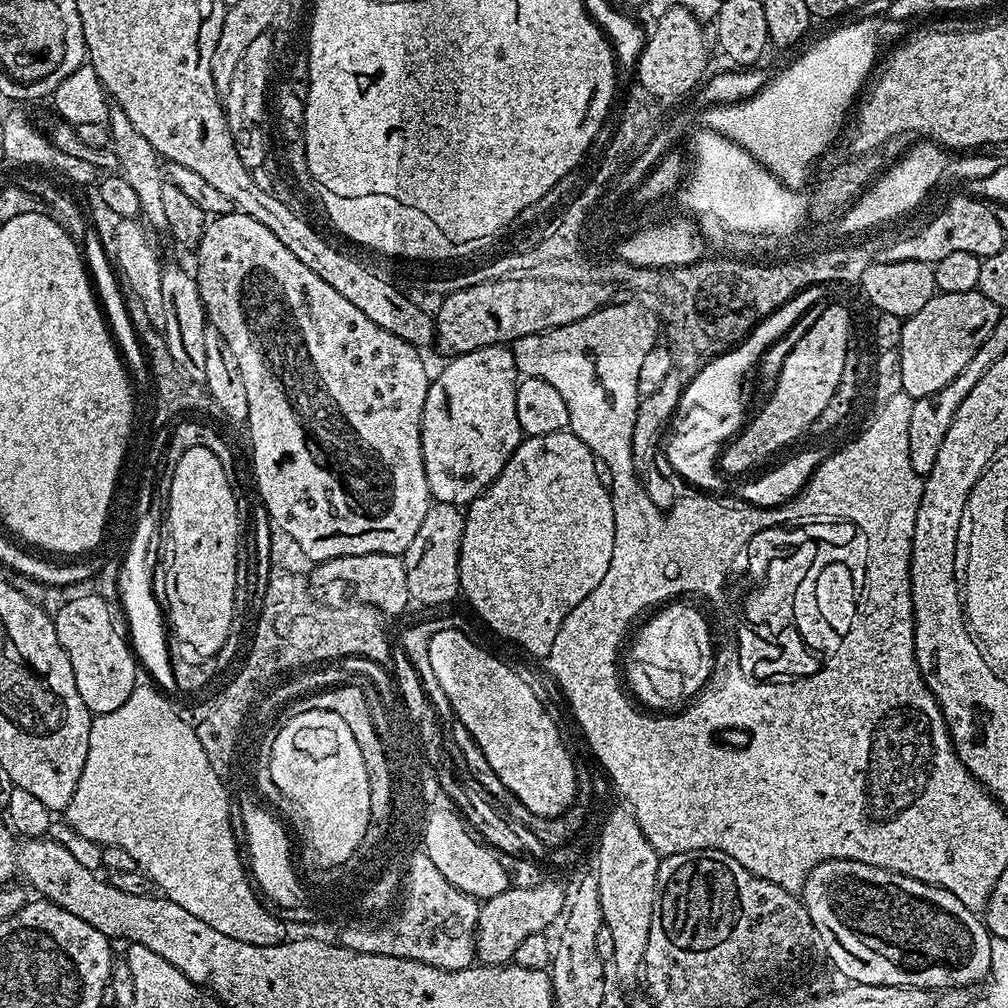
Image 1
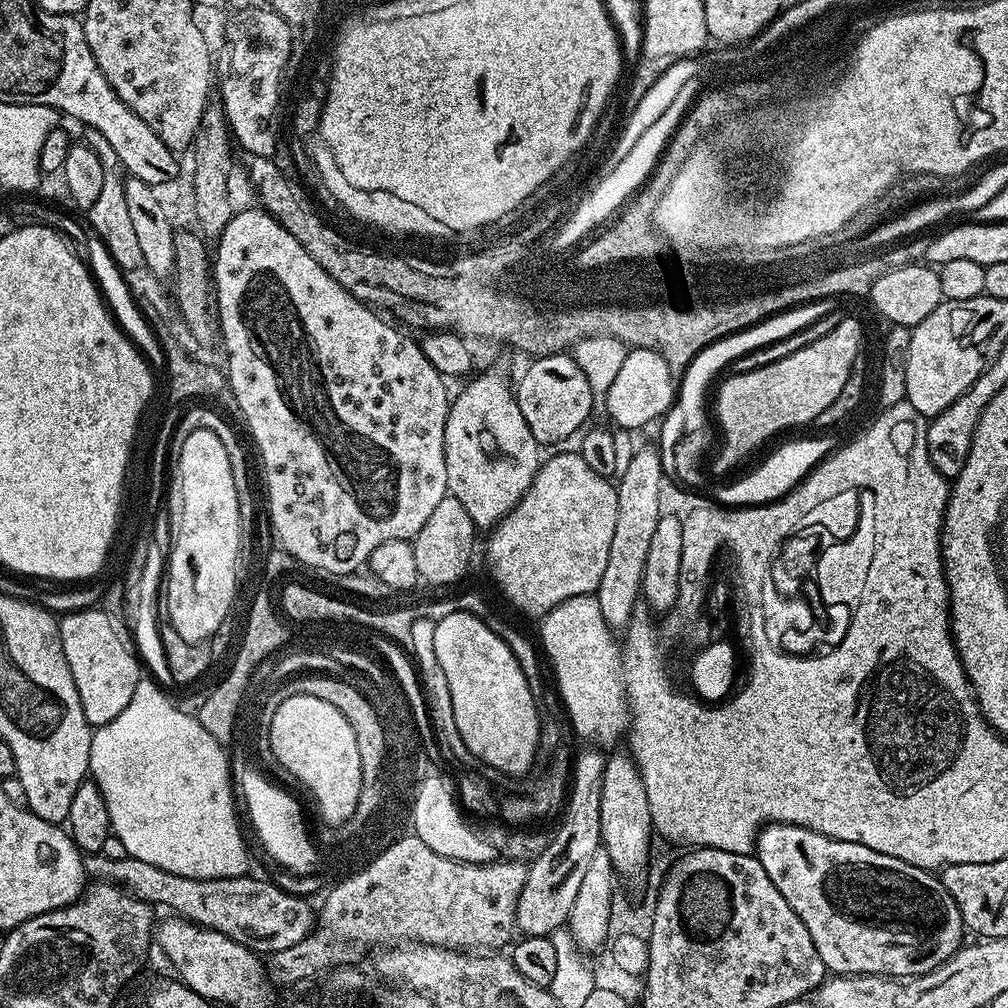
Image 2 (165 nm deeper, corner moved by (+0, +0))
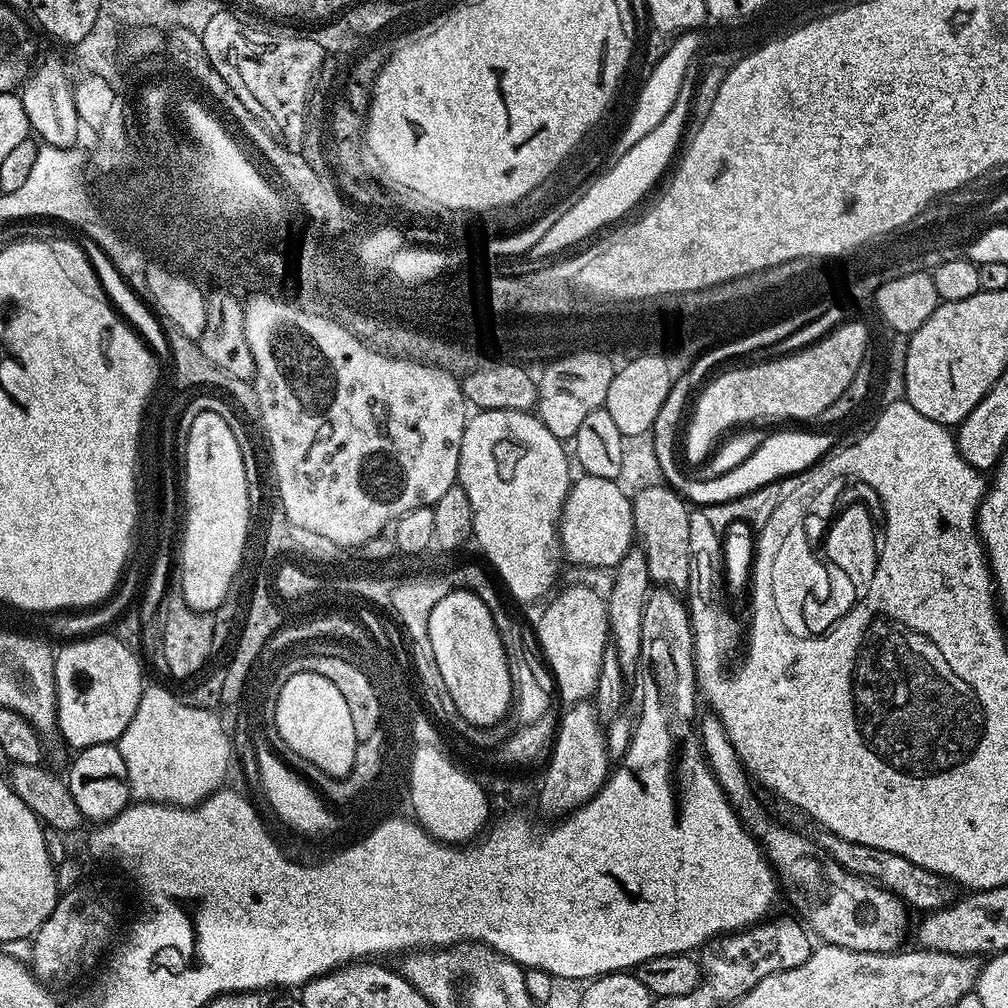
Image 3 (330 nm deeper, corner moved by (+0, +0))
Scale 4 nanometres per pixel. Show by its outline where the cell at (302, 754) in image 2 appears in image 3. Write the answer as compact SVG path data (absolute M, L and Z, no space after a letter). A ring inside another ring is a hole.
M293 671L280 685L276 722L278 734L294 754L302 754L306 762L314 762L318 770L341 778L351 774L358 741L354 734L354 722L346 698L342 698L338 686L322 674Z

